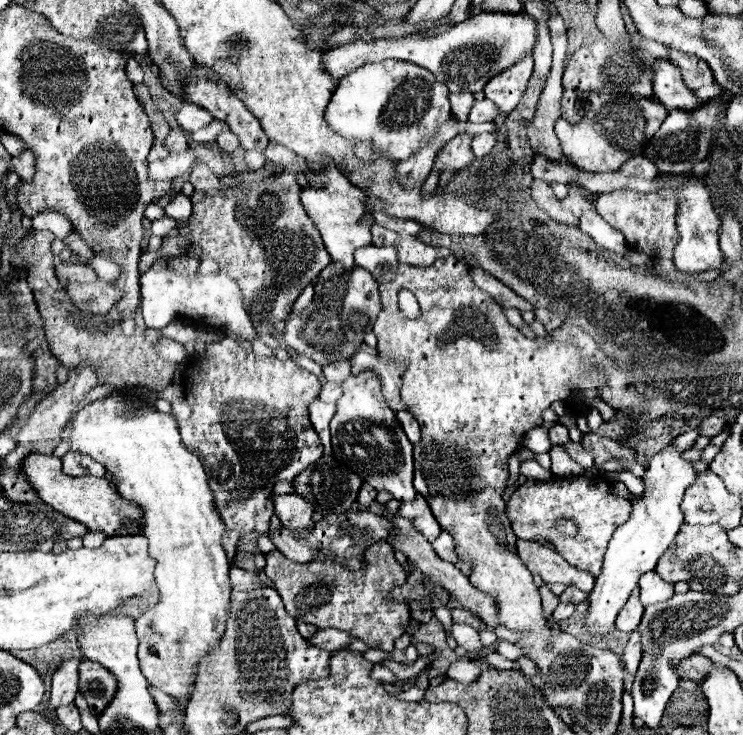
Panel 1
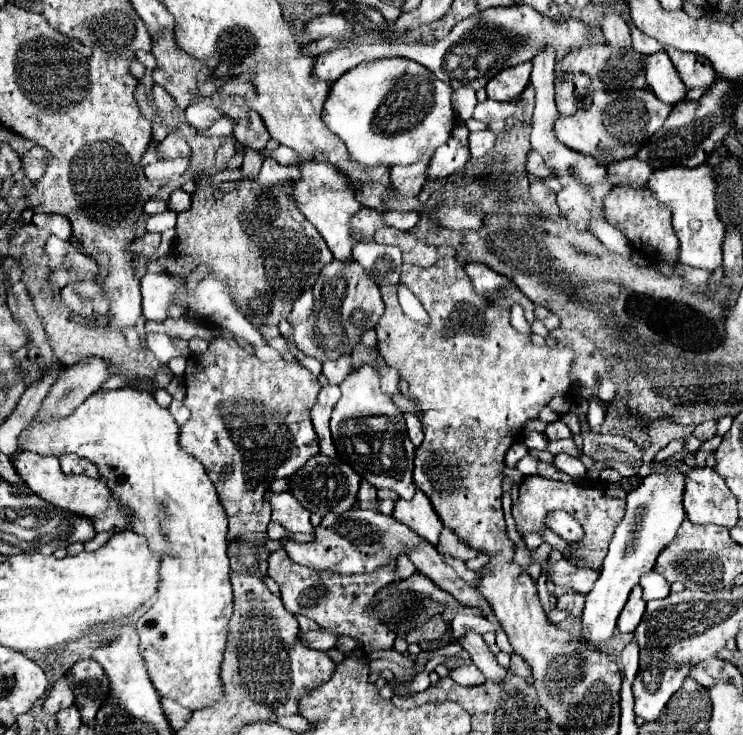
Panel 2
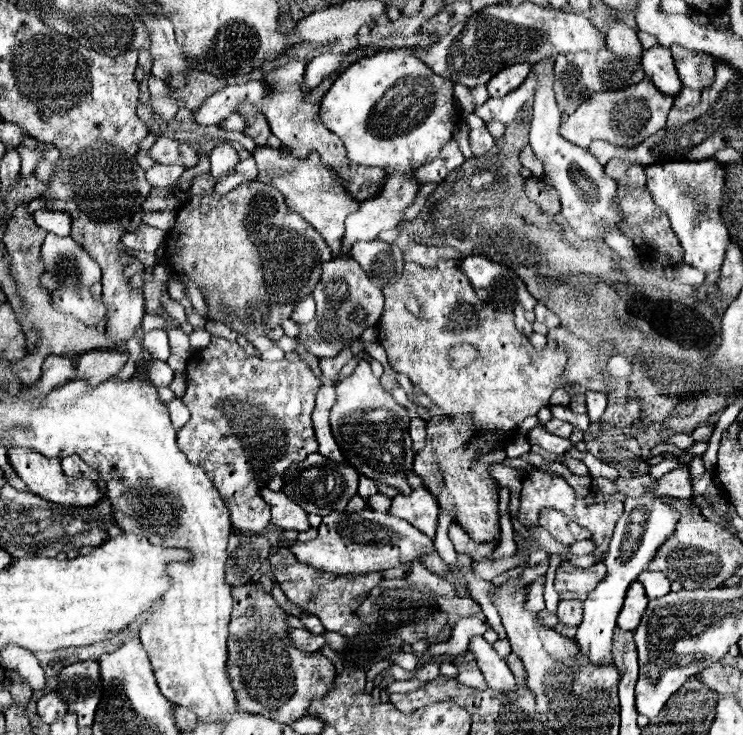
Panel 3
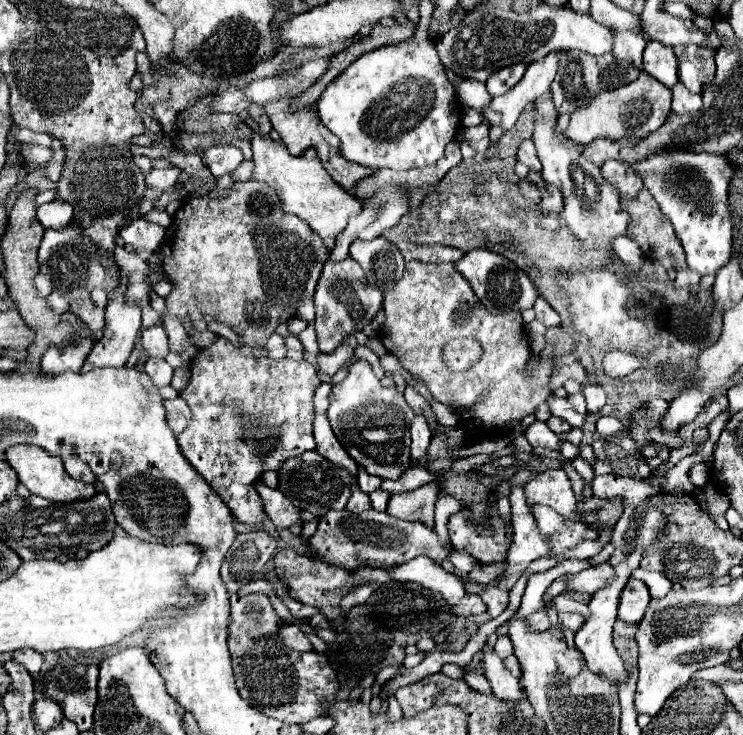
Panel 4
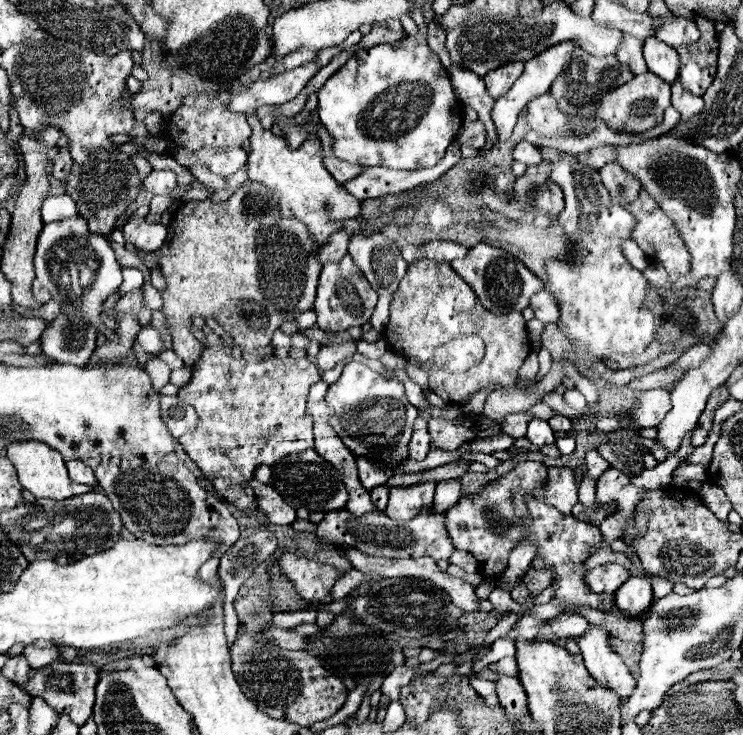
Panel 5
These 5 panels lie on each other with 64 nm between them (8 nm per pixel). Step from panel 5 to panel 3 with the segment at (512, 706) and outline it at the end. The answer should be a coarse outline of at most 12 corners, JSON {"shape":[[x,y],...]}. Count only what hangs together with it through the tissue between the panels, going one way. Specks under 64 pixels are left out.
{"shape":[[472,636],[474,654],[490,688],[514,688],[512,672],[482,636]]}

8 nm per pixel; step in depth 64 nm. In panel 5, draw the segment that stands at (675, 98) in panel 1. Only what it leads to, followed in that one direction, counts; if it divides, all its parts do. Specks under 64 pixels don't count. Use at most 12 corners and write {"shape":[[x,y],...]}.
{"shape":[[652,36],[644,42],[648,70],[672,84],[678,52]]}

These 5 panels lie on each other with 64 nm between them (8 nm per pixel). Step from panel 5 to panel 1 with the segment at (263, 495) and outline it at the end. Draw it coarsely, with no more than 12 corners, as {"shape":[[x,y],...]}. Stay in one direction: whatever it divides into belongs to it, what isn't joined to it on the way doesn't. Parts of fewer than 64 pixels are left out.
{"shape":[[298,494],[272,496],[288,528],[314,528],[314,508]]}

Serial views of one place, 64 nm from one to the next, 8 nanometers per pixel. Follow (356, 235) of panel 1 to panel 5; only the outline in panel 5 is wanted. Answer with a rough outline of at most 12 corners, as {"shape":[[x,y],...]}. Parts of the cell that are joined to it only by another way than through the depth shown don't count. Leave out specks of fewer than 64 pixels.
{"shape":[[254,116],[248,178],[328,244],[360,214],[310,136],[290,150]]}

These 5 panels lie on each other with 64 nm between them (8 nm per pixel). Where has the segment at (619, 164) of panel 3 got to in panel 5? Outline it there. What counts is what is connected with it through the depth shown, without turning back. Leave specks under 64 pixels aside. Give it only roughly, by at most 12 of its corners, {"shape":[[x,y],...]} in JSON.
{"shape":[[618,162],[600,168],[614,200],[628,204],[638,198],[640,180]]}

